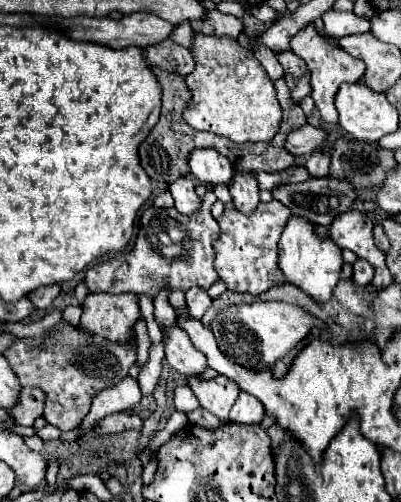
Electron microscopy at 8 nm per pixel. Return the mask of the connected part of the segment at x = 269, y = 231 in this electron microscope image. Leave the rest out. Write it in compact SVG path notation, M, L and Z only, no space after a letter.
M279 201L259 203L253 215L239 213L231 203L225 205L225 215L219 219L221 235L213 243L215 247L215 271L225 281L227 289L233 293L251 293L253 297L265 293L267 289L285 283L277 267L277 243L283 227L293 217L289 207Z

